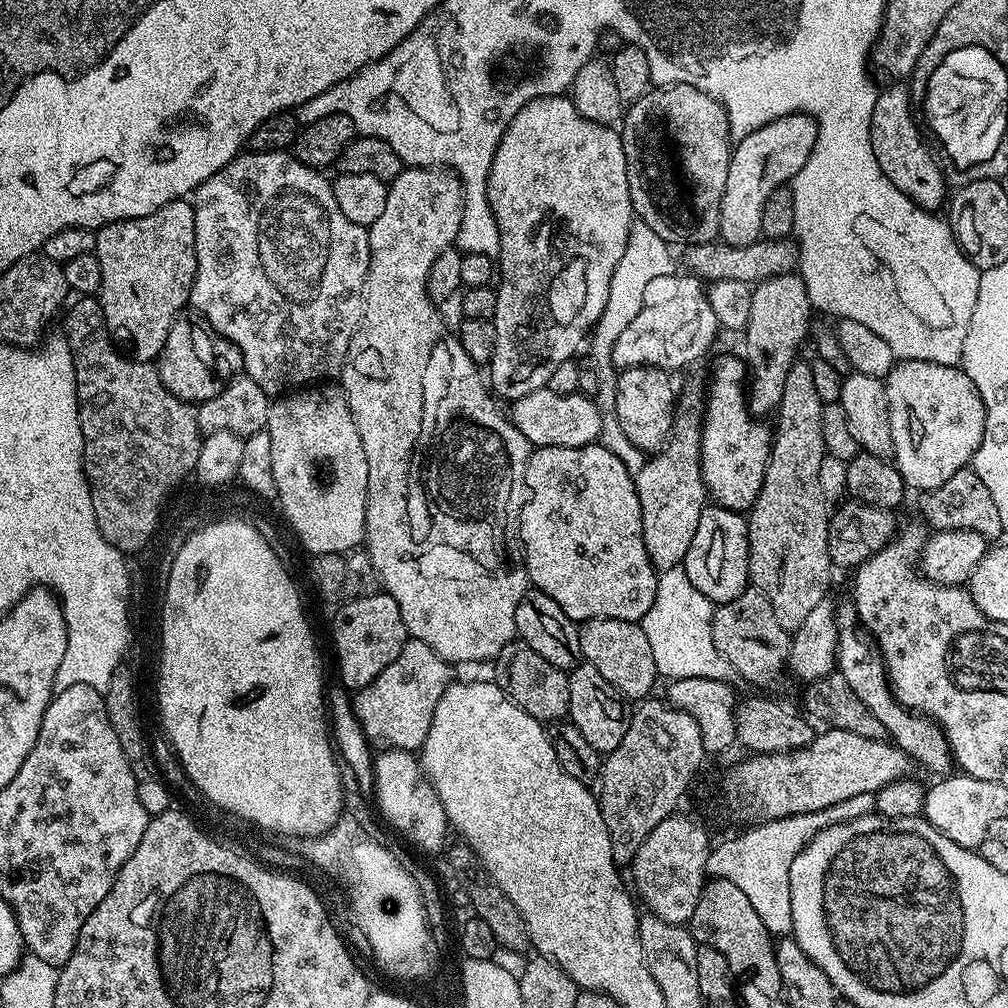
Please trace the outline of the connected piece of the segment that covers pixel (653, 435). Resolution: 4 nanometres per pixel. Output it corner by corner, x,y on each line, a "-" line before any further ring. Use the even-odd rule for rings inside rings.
634,366
623,369
615,377
616,420
622,426
622,434
639,452
655,454
668,443
672,434
672,418
676,414
677,393
672,393
672,380
667,371
654,366

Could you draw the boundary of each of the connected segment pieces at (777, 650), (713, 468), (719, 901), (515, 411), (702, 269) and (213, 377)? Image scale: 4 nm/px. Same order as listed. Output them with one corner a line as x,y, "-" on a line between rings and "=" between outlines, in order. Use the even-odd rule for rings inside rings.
745,590
730,602
719,605
714,611
712,620
714,646
719,654
726,658
737,671
741,681
749,680
752,684
772,684
785,671
788,662
788,651
792,645
790,634
782,626
778,626
778,618
774,618
774,610
764,595
755,590
=
739,355
722,357
712,368
712,381
709,382
708,388
706,387
704,421
700,425
700,469
708,495
719,507
729,508
741,514
751,509
752,504
758,498
758,490
762,490
762,478
768,465
773,437
769,429
767,432
760,425
763,423
750,418
746,403
745,380
746,365
743,359
=
712,878
705,883
698,906
694,906
690,931
697,945
705,944
718,950
718,954
726,958
729,969
740,968
742,975
757,980
762,999
772,1000
781,995
782,974
778,974
774,937
766,930
762,918
758,918
758,910
750,906
750,898
746,898
734,882
=
545,386
511,401
510,408
512,425
536,448
577,448
600,439
600,410
595,399
581,394
558,394
=
761,238
750,246
730,246
723,242
711,244
689,243
684,252
684,264
691,275
704,282
733,280
749,286
770,279
774,275
791,273
798,264
798,252
788,240
=
181,314
170,326
170,334
166,334
166,346
162,346
158,359
155,361
158,374
162,378
162,386
170,390
180,400
187,400
193,406
199,406
205,400
222,394
222,390
231,384
234,373
224,365
220,356
215,356
208,349
208,336
213,335
208,321
199,315

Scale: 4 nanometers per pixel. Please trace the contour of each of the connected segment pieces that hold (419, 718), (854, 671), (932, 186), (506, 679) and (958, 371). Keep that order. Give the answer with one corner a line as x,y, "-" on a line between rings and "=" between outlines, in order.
410,638
402,646
398,658
394,658
386,670
382,670
374,682
355,693
352,708
373,749
380,752
402,750
415,753
424,745
434,710
450,683
448,671
448,661
430,650
426,642
=
851,602
837,603
835,609
836,668
842,674
842,678
846,678
846,683
853,688
854,694
858,694
862,702
866,702
870,714
874,714
874,718
882,722
891,743
901,748
908,755
909,760
919,767
921,764
928,772
951,773
954,761
944,731
939,728
935,720
921,718
915,711
903,708
897,702
892,689
888,686
888,673
884,670
884,660
880,656
880,650
876,647
876,641
861,624
856,613
856,605
=
892,82
889,88
881,87
879,89
876,101
874,102
874,114
870,114
870,146
876,155
878,166
882,166
882,174
894,182
906,198
910,198
920,208
929,210
940,210
946,204
946,192
944,196
944,172
940,169
938,161
932,157
930,149
924,145
924,140
920,137
920,132
916,129
916,120
912,117
912,112
908,109
908,92
903,88
903,83
=
519,638
512,640
496,655
494,682
526,714
541,722
560,722
570,710
570,686
568,672
558,666
550,666
546,658
530,650
=
901,360
888,373
884,389
890,414
890,438
894,438
892,460
909,489
925,492
934,486
942,486
942,482
958,474
958,470
971,465
978,442
982,442
986,410
974,382
966,378
963,368
942,366
938,362

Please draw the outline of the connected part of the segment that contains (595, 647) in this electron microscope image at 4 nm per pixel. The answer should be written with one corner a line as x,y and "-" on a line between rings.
602,618
583,621
579,630
583,663
594,666
594,670
598,670
598,674
602,674
602,678
606,678
606,682
610,682
610,686
614,686
621,697
640,702
651,693
648,691
655,686
656,680
658,681
658,673
649,639
639,623

